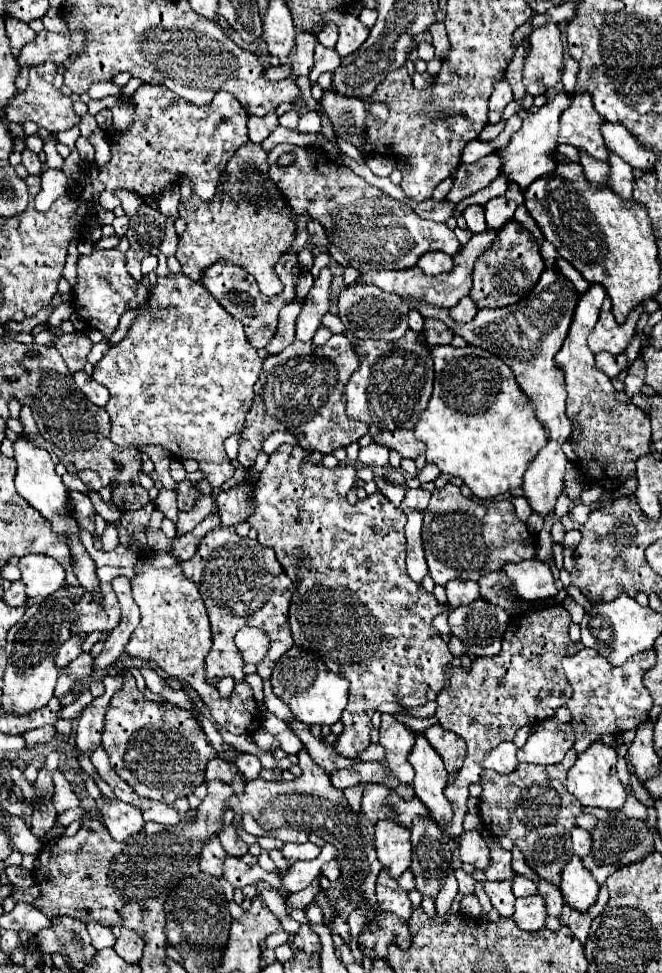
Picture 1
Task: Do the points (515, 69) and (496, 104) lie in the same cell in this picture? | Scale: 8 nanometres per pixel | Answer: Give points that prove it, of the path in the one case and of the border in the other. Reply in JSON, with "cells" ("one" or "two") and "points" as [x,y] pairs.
{"cells":"two","points":[[504,77],[507,77],[508,83],[511,85],[514,100]]}

